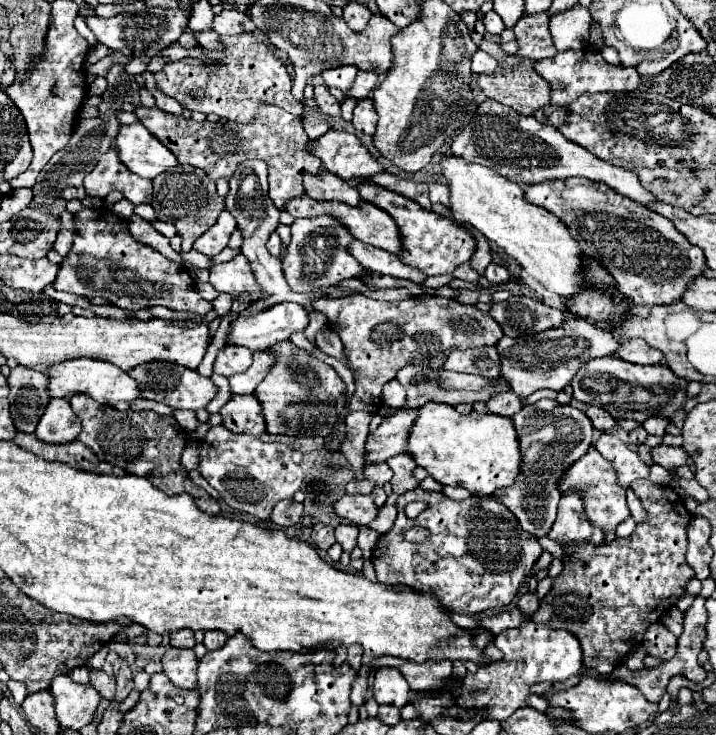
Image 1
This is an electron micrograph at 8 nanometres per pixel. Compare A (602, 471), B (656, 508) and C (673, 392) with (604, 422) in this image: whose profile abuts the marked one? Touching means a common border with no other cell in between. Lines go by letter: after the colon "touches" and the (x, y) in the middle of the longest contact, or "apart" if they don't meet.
A: apart
B: apart
C: touches (596, 406)

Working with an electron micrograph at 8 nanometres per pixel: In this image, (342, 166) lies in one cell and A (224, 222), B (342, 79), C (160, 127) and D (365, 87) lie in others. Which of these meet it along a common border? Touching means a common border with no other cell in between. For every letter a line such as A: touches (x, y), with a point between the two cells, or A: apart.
A: apart
B: apart
C: touches (311, 152)
D: apart

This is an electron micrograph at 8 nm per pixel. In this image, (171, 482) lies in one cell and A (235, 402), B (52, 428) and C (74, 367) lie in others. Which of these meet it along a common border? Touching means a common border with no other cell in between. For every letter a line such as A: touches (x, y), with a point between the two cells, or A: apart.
A: apart
B: touches (77, 416)
C: touches (92, 399)

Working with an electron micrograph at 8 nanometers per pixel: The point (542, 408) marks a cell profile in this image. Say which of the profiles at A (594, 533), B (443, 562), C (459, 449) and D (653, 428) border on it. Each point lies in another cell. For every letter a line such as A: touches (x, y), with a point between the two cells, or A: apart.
A: touches (556, 514)
B: touches (523, 529)
C: touches (519, 454)
D: apart

